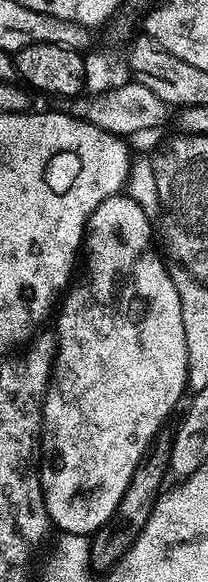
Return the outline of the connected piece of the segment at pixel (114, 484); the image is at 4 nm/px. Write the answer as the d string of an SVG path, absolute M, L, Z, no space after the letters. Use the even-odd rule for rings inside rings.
M117 195L115 197L108 197L102 203L98 205L95 211L90 215L88 220L88 227L86 230L86 236L82 242L83 252L88 252L88 278L85 279L81 285L73 284L71 288L67 290L68 298L64 301L64 307L58 321L58 331L55 332L56 338L56 363L52 371L52 380L48 382L48 394L44 396L44 432L42 434L42 460L40 463L40 482L42 483L42 491L44 492L44 502L46 503L46 511L48 512L49 522L53 526L56 525L60 528L61 534L65 533L79 533L81 535L91 535L97 533L101 527L103 527L110 518L116 513L117 507L122 503L123 496L126 495L126 489L130 487L130 481L137 468L139 468L141 461L148 456L154 442L161 436L160 428L168 421L168 416L176 409L176 404L180 400L183 402L186 397L186 390L188 389L188 356L186 355L186 327L182 327L182 303L178 299L178 291L174 287L172 282L172 274L169 266L164 266L164 261L160 258L158 250L152 246L152 225L154 229L153 218L146 212L142 211L142 207L138 203L134 203L134 199L127 195Z

